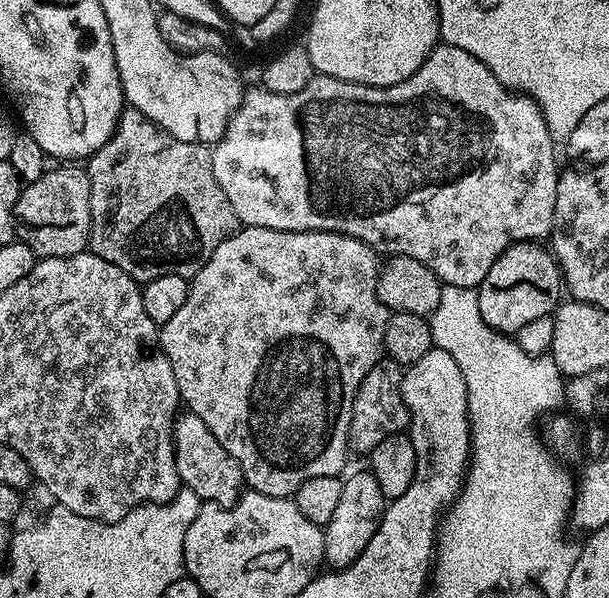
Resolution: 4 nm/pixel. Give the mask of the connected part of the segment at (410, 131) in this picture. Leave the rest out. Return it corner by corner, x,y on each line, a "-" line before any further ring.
437,44
426,56
422,68
406,80
389,86
363,86
357,82
343,82
325,74
310,79
300,92
279,94
263,88
245,89
244,98
234,116
228,121
226,132
211,147
214,180
226,192
230,208
234,208
237,223
275,230
325,230
345,234
362,240
374,251
384,256
401,254
426,264
426,268
440,277
444,286
476,288
494,268
494,260
502,256
515,242
540,242
552,233
554,224
554,200
558,196
558,180
562,166
556,163
558,142
543,118
540,106
533,98
509,90
470,52
457,46

